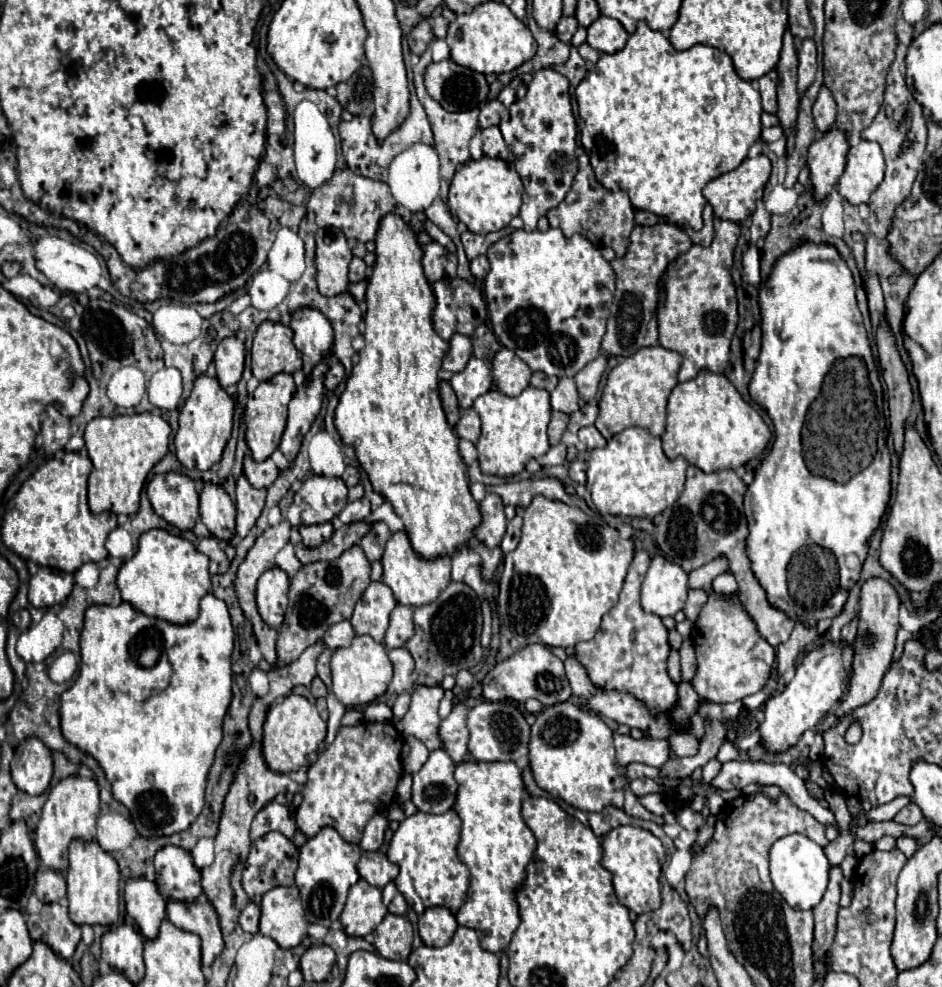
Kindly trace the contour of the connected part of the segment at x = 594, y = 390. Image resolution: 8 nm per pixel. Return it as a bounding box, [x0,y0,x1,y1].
[574,352,606,402]

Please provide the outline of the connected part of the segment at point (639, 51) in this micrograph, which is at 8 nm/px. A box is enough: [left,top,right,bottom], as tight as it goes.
[576,22,762,230]

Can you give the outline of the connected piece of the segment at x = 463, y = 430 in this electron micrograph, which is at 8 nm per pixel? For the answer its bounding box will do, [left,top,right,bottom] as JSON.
[456,408,480,444]

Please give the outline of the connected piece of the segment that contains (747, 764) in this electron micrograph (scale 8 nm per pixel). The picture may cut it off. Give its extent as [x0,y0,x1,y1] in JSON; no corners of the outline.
[710,760,836,826]

